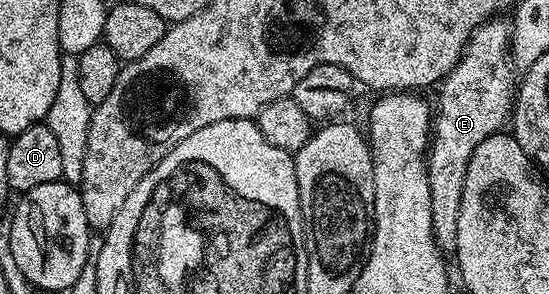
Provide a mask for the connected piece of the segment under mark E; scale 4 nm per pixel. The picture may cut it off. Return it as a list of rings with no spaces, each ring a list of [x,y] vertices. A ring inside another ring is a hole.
[[[495,19],[485,21],[470,37],[464,47],[462,58],[452,67],[452,71],[440,83],[438,105],[436,101],[436,122],[432,127],[432,140],[426,154],[426,170],[428,171],[428,191],[432,194],[432,231],[443,254],[457,254],[456,230],[460,227],[460,199],[464,195],[464,175],[468,173],[468,159],[472,159],[472,151],[484,143],[494,133],[503,132],[502,125],[511,120],[512,106],[516,96],[516,66],[510,55],[509,20]]]

